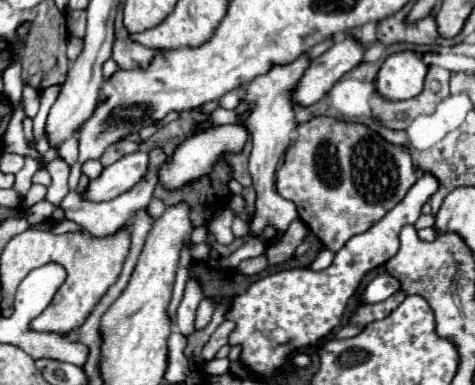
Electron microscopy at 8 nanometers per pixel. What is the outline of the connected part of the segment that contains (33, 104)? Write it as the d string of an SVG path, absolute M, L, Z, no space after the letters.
M25 83L23 84L23 105L26 115L33 119L39 110L39 92Z

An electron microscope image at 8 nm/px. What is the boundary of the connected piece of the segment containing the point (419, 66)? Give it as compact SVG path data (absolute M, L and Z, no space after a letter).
M415 52L391 54L377 72L375 90L385 100L407 100L423 90L427 66Z

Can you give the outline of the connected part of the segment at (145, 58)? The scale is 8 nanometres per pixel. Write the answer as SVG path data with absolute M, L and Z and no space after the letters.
M117 38L113 46L113 60L119 64L123 70L135 70L135 68L145 68L149 62L159 54L161 50L149 50L141 44L135 44L127 38Z

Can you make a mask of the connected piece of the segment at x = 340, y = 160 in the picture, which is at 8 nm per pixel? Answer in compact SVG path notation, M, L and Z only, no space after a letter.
M313 118L297 126L297 140L287 150L283 166L277 170L277 192L295 202L299 218L305 220L311 232L331 250L337 252L351 236L369 230L395 204L399 204L407 190L415 184L417 170L405 148L385 142L377 132L363 124L339 122L335 118Z

